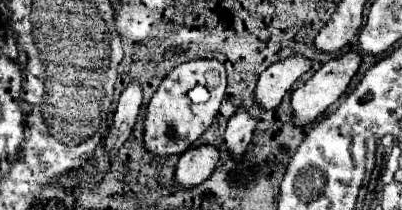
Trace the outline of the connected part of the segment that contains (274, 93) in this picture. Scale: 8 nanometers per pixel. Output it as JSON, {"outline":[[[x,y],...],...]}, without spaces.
{"outline":[[[294,55],[292,59],[282,59],[280,63],[274,63],[266,71],[262,71],[254,89],[254,99],[258,107],[278,107],[282,97],[292,89],[300,75],[304,75],[310,69],[310,65],[310,59],[300,59],[300,55]]]}

